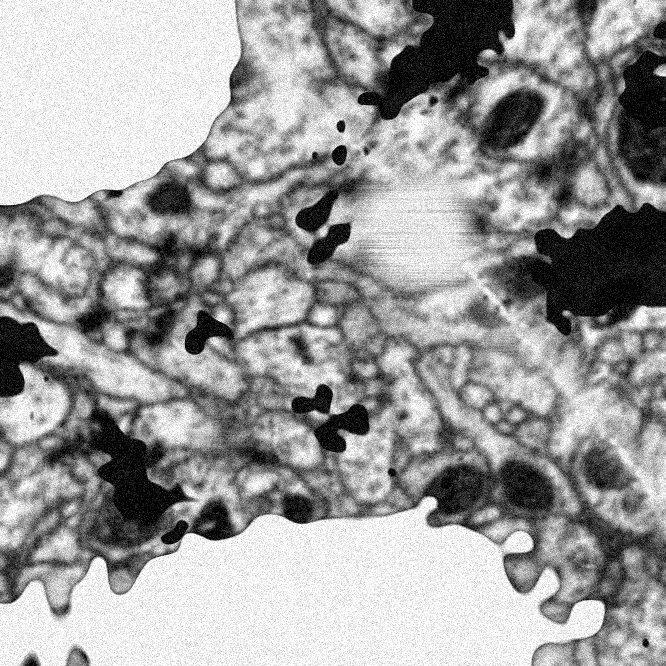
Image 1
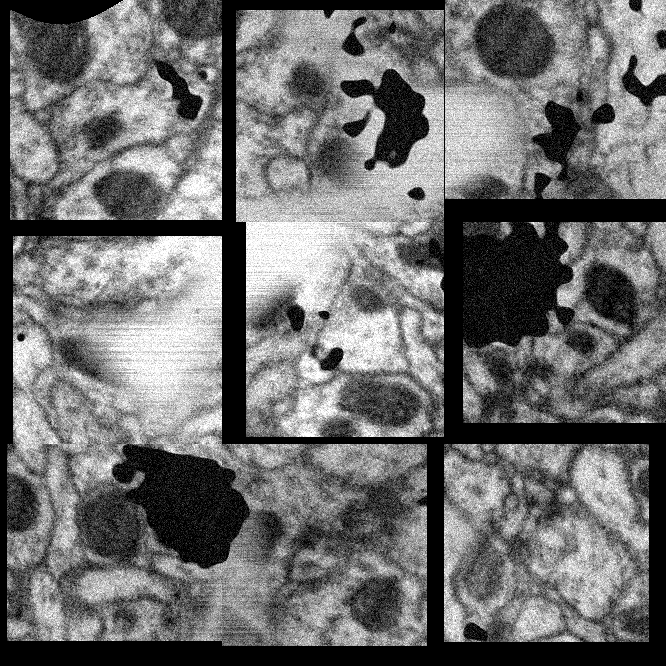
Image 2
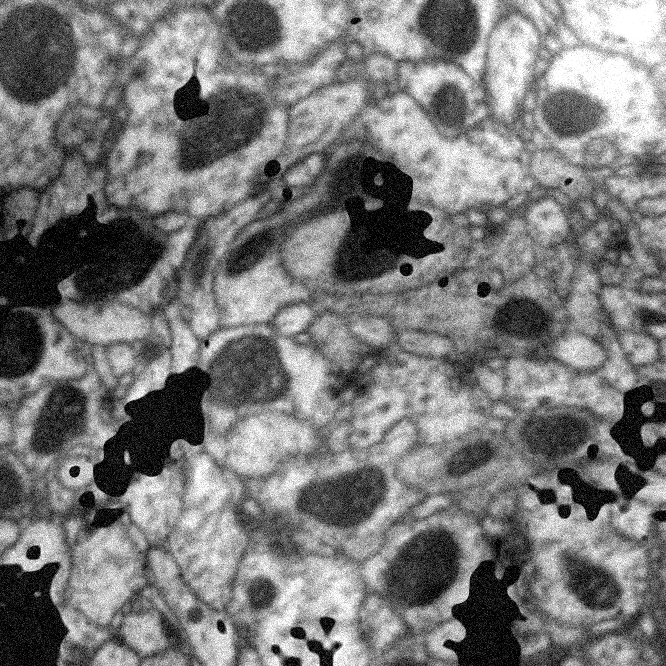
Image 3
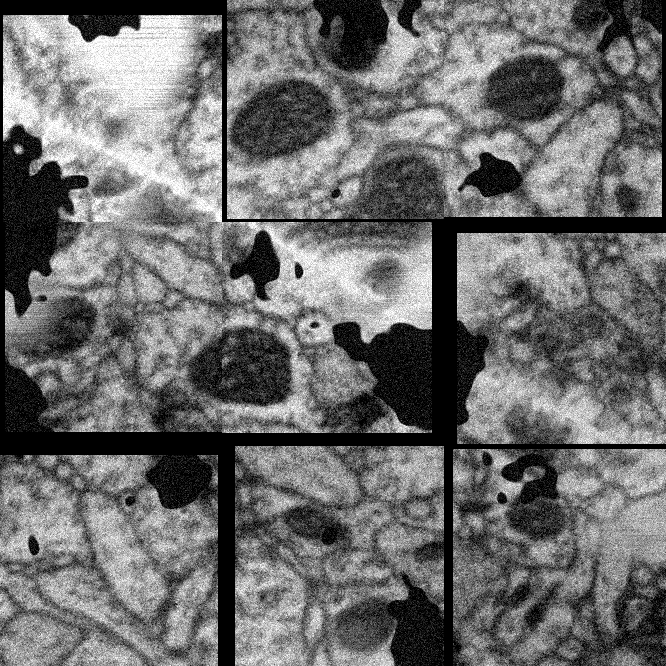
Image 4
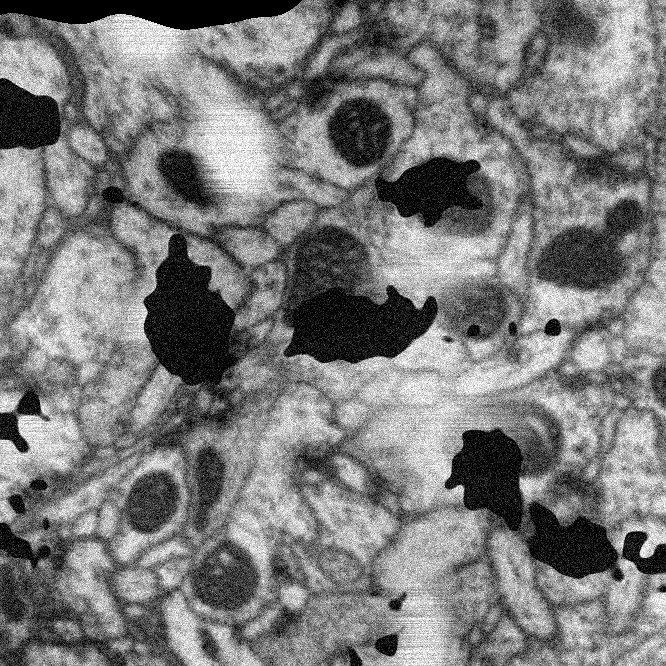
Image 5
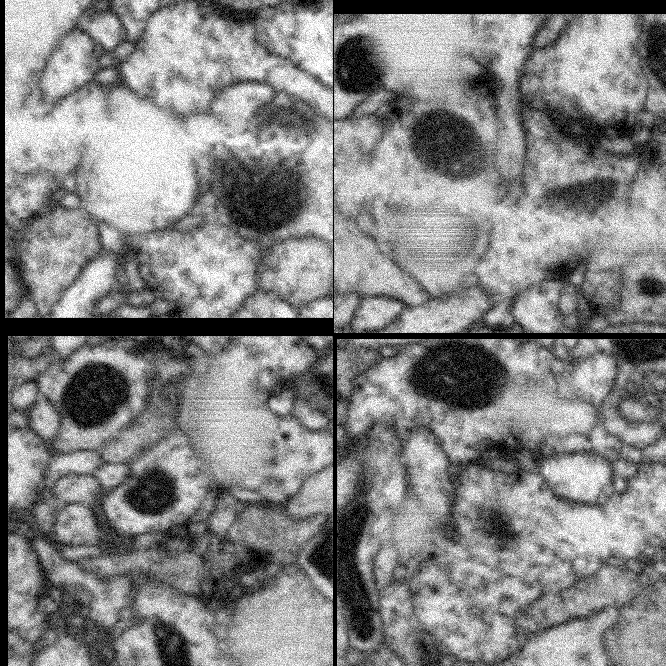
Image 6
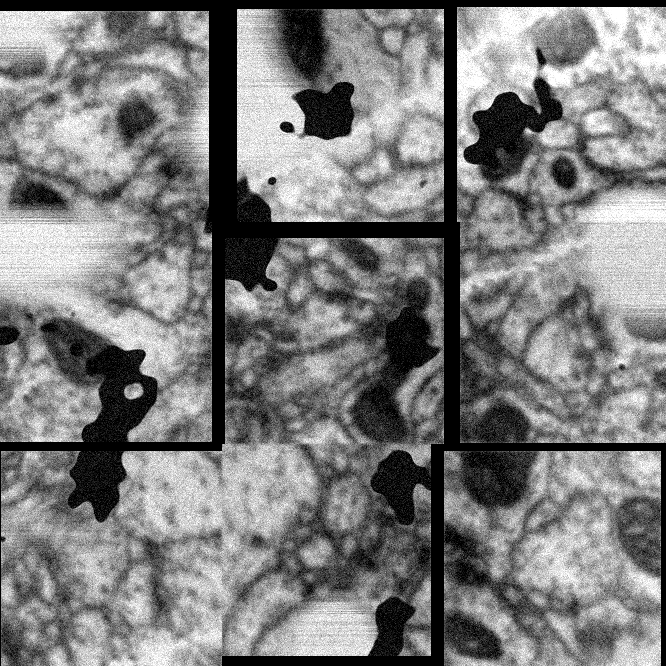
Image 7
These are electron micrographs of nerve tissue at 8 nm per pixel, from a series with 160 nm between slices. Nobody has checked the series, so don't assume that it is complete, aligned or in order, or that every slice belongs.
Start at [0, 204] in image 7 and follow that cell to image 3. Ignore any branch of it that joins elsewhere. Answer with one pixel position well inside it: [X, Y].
[319, 118]

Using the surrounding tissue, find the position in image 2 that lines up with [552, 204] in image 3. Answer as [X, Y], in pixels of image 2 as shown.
[21, 321]

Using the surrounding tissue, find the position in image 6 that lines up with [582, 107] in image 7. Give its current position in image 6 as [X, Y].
[116, 467]

